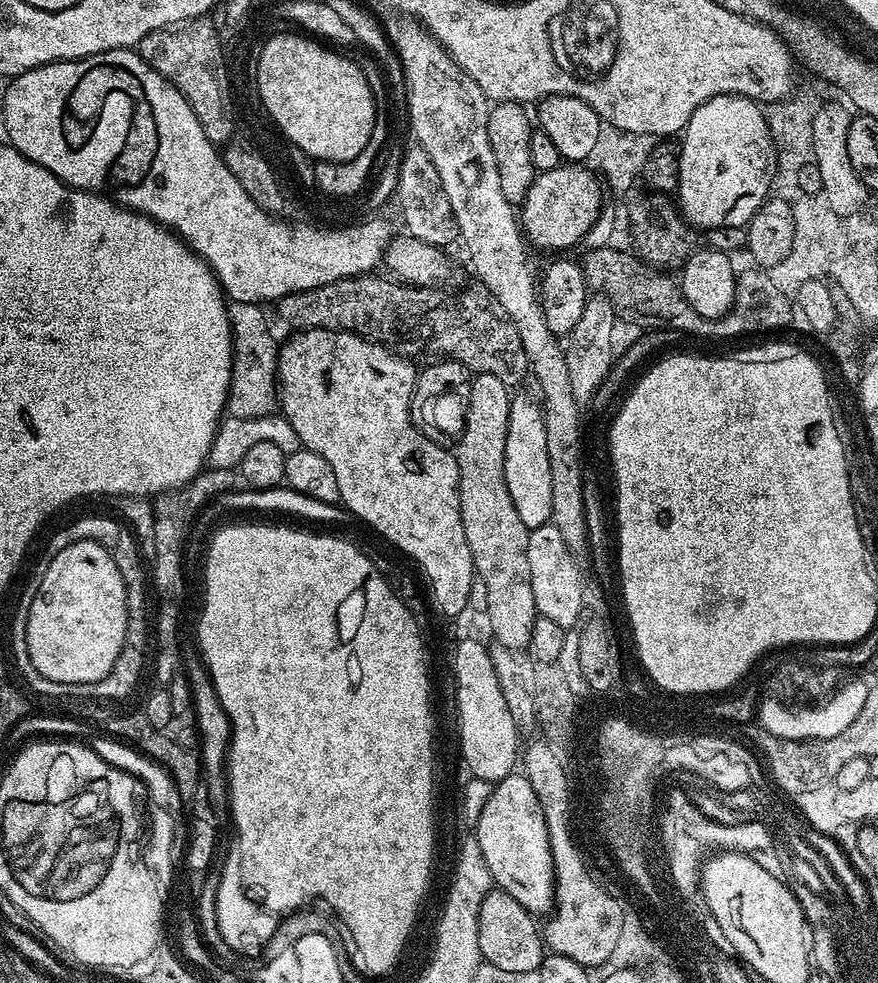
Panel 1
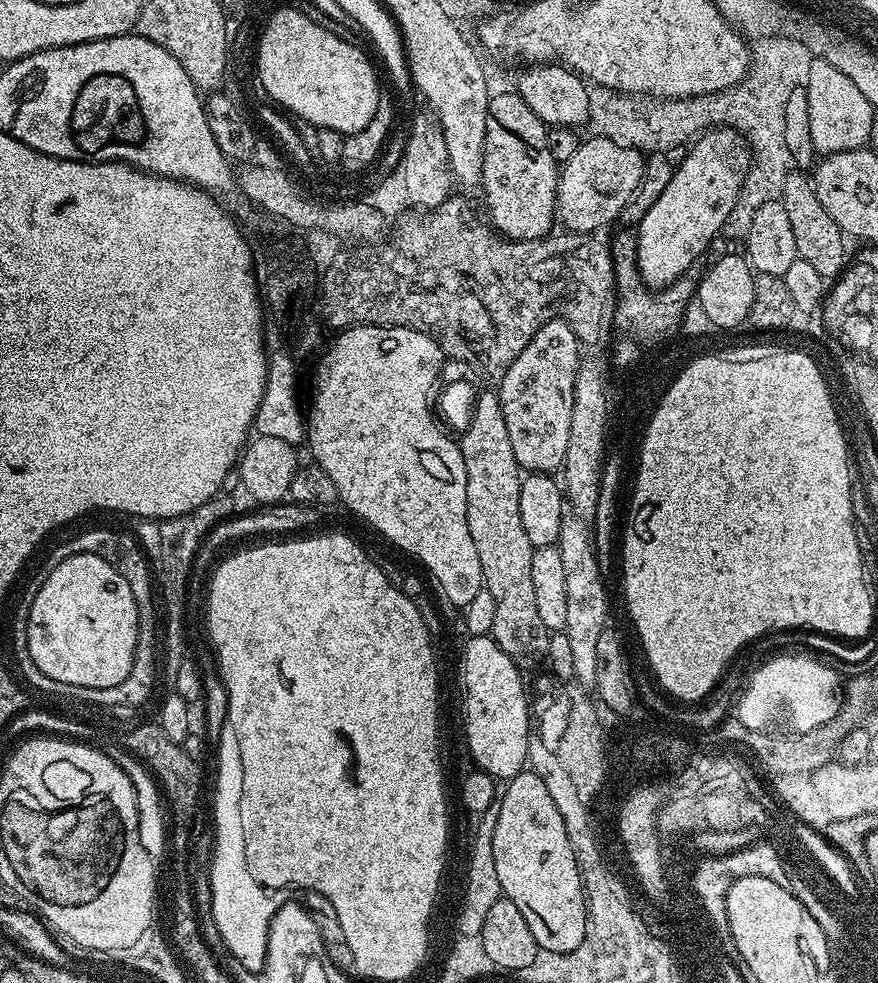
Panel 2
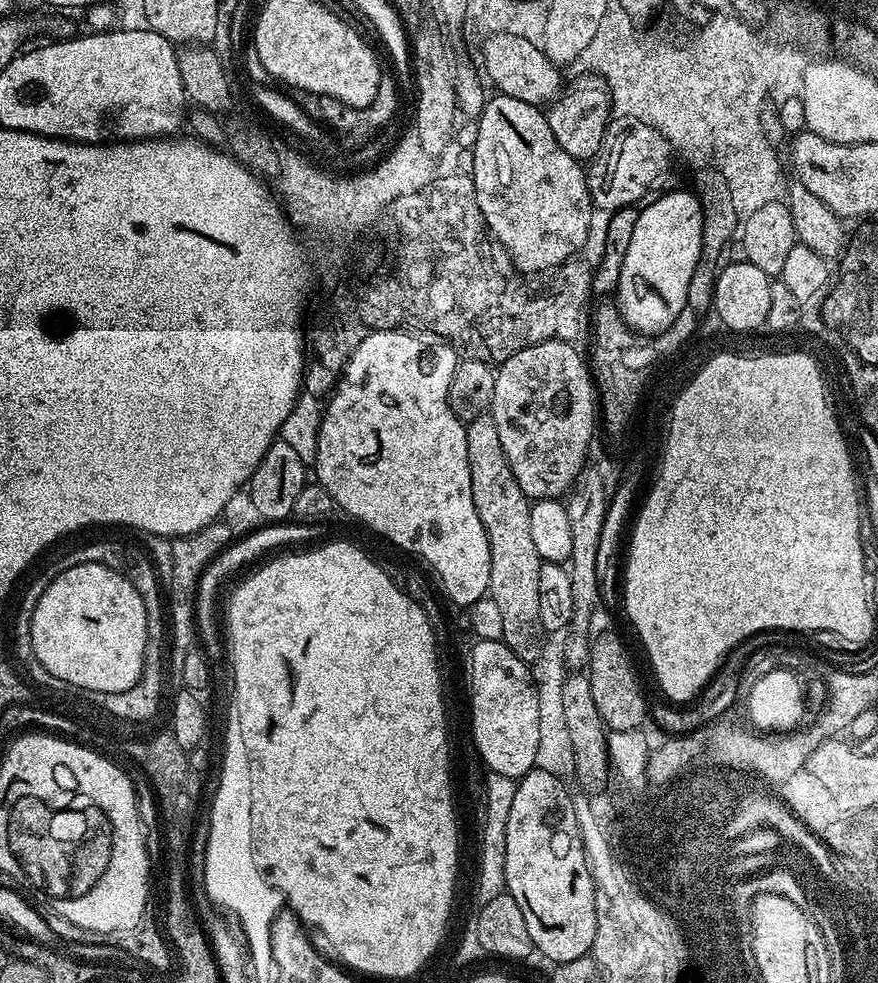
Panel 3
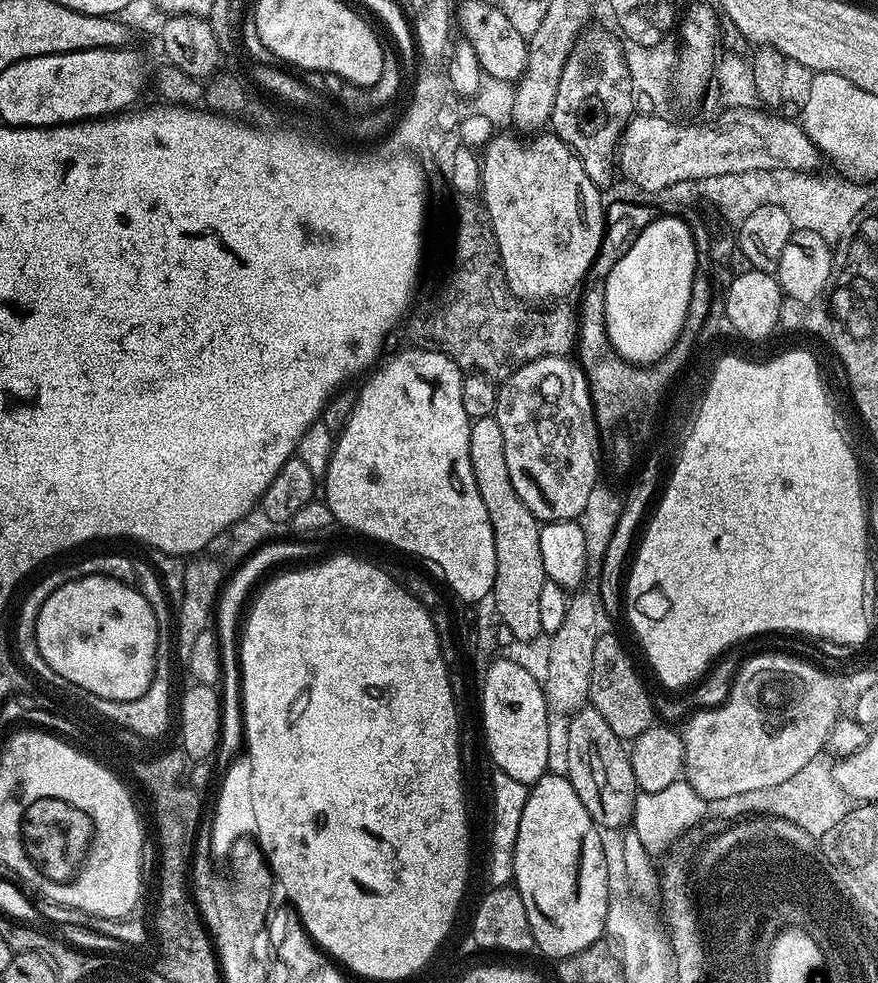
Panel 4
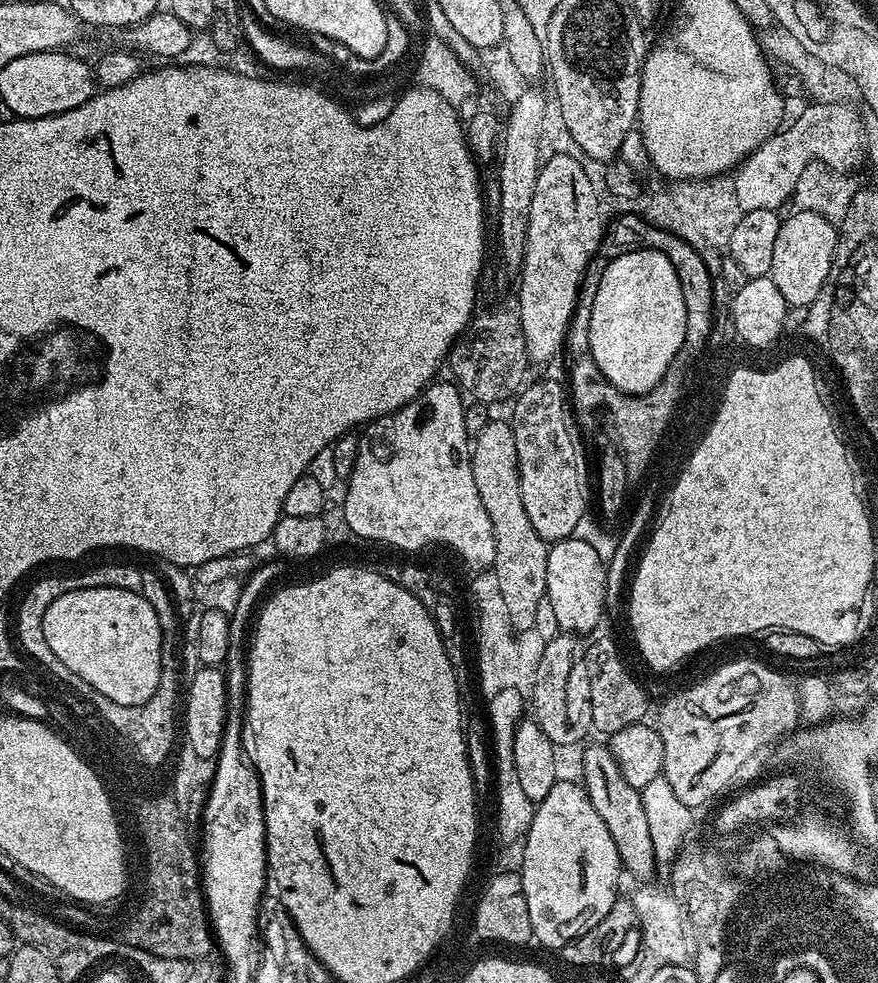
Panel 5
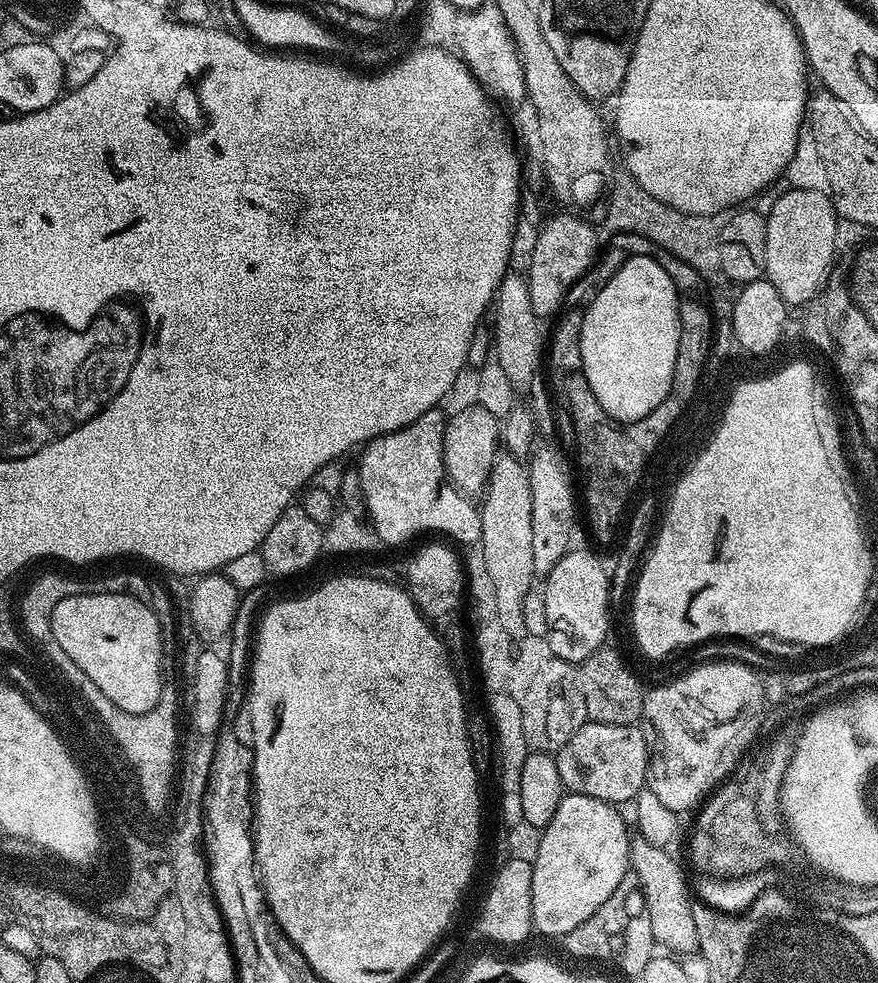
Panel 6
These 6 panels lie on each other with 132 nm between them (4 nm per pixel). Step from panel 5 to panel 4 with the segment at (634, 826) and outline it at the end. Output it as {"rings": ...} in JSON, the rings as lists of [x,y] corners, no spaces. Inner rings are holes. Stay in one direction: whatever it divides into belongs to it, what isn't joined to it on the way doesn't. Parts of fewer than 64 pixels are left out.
{"rings":[[[585,706],[579,712],[572,713],[567,721],[565,760],[568,780],[574,786],[574,790],[578,790],[578,798],[582,799],[582,804],[597,827],[605,831],[616,828],[620,830],[631,823],[638,789],[634,770],[631,769],[629,749],[626,747],[625,741],[620,740],[618,734],[614,734],[614,730],[610,730],[610,726],[606,726],[606,718],[602,718],[602,714],[598,714],[596,708]]]}

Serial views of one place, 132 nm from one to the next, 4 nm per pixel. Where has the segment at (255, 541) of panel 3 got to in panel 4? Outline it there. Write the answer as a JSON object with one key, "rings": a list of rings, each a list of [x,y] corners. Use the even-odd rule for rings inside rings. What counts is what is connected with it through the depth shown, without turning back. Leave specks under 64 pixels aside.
{"rings":[[[276,538],[271,542],[261,544],[252,555],[245,557],[236,565],[231,573],[233,576],[230,577],[229,575],[223,585],[219,594],[218,607],[214,612],[214,631],[220,640],[221,674],[218,688],[220,697],[220,743],[218,752],[219,755],[228,756],[228,758],[235,757],[244,744],[244,713],[242,711],[242,689],[240,687],[240,637],[242,635],[242,617],[245,615],[250,593],[257,587],[256,580],[261,579],[260,581],[263,581],[273,571],[271,568],[275,564],[280,564],[283,560],[308,562],[313,559],[313,557],[311,558],[312,548],[310,545],[295,544],[292,540],[282,539]]]}

